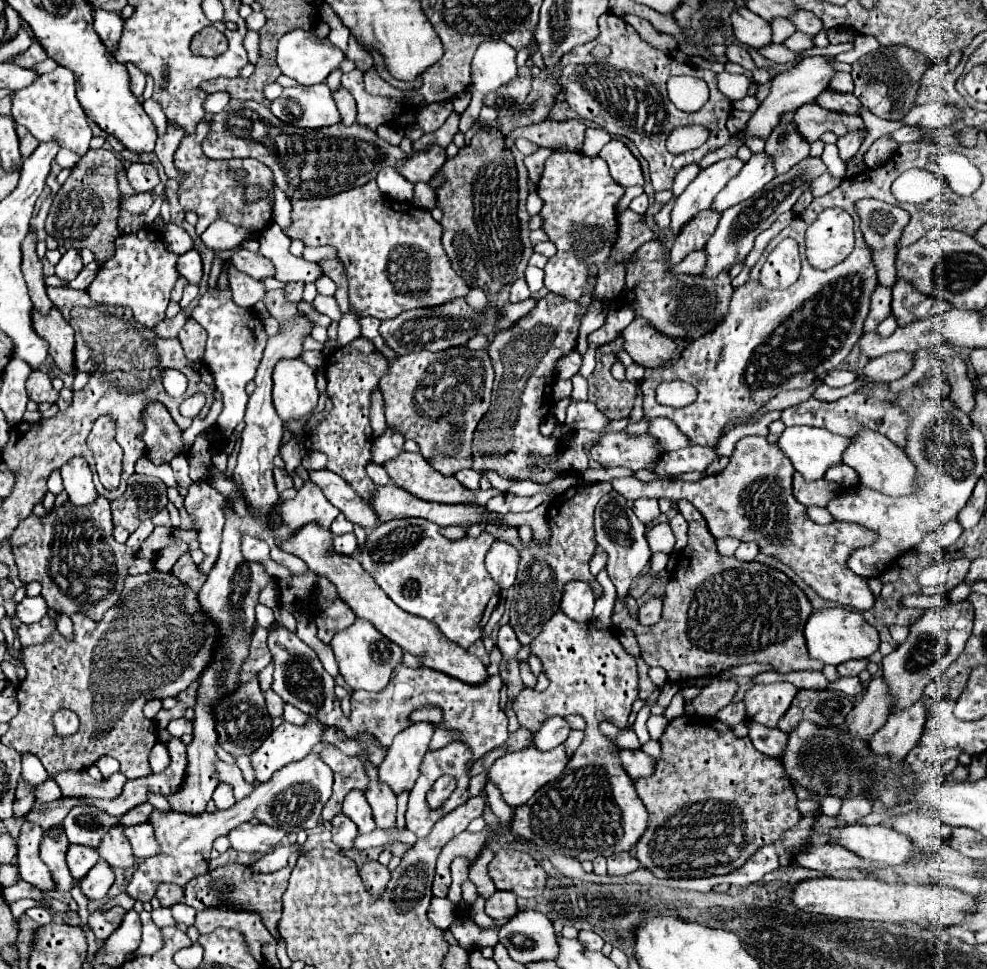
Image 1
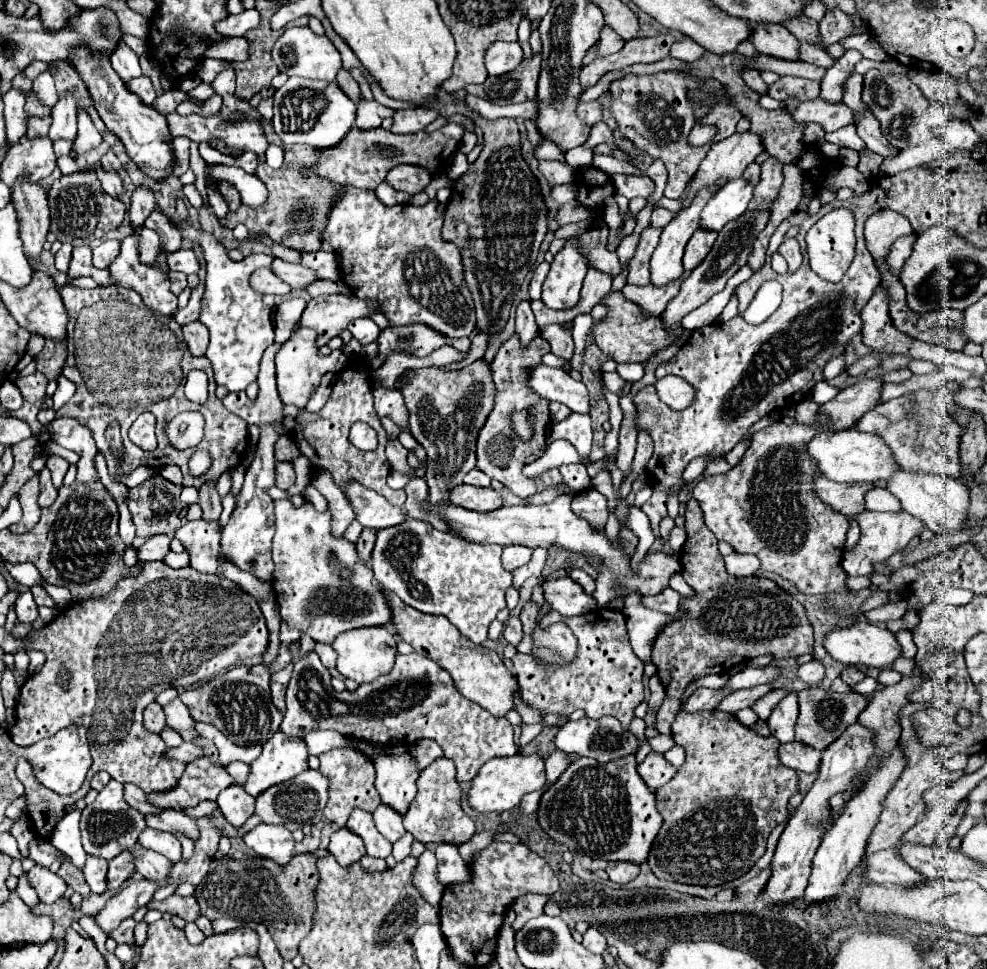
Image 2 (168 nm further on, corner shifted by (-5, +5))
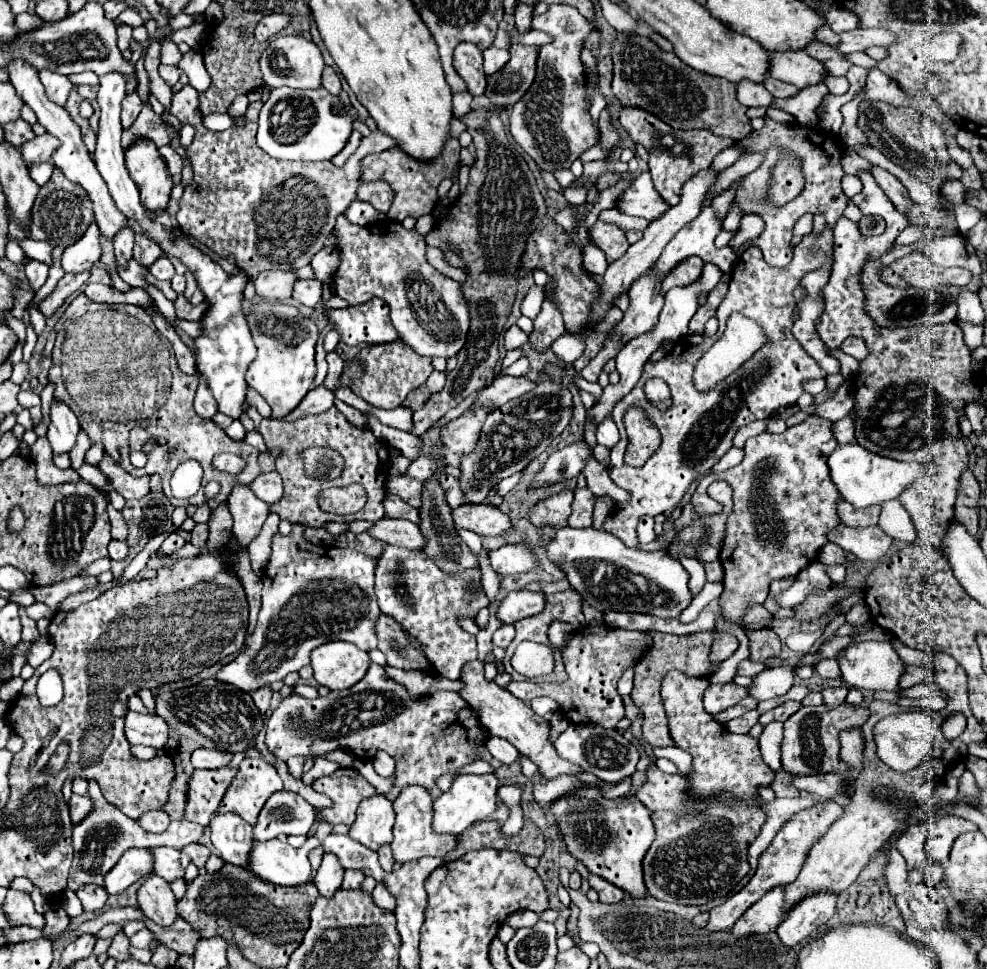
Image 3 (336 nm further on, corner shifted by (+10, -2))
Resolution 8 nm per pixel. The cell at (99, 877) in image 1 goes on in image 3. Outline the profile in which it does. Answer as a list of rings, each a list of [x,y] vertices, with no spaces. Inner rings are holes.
[[[150,849],[126,851],[120,863],[116,863],[116,867],[106,875],[106,891],[110,895],[118,895],[132,883],[148,877],[152,871],[154,871],[154,857]]]

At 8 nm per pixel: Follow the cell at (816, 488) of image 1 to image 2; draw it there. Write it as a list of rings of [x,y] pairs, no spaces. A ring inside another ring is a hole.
[[[815,476],[815,494],[831,506],[835,512],[841,512],[845,516],[857,516],[865,510],[863,494],[869,490],[869,484],[837,484],[829,482],[823,476]]]

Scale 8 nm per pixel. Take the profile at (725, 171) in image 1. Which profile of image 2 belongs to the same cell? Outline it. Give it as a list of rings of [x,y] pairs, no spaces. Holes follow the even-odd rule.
[[[715,186],[701,188],[693,202],[683,208],[679,214],[673,216],[673,220],[663,228],[661,240],[651,256],[651,284],[663,286],[683,272],[683,248],[689,242],[691,234],[699,228],[701,222],[701,210],[711,200],[711,196],[717,194]]]

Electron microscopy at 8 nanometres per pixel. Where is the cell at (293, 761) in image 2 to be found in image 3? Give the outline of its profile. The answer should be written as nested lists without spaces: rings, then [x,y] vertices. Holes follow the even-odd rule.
[[[244,759],[232,787],[228,787],[218,807],[218,813],[236,813],[246,823],[256,825],[258,813],[268,797],[282,789],[282,779],[272,765],[262,759]]]

